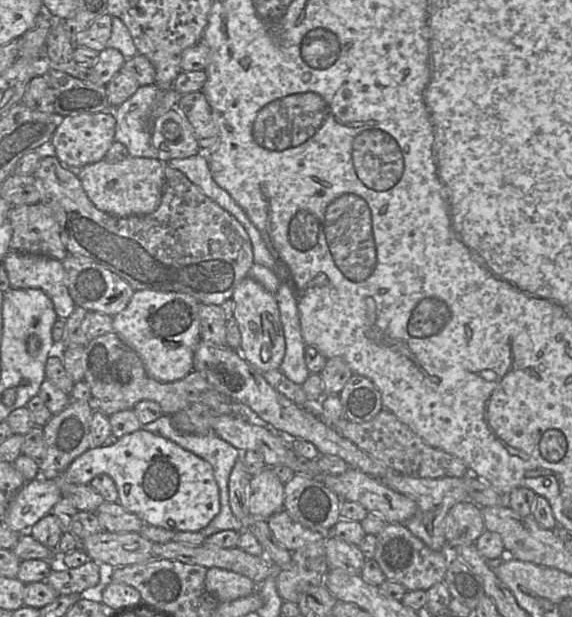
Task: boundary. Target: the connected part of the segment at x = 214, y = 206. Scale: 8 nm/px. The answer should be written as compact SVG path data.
M56 156L42 157L38 168L32 175L41 184L41 199L39 203L41 203L44 207L51 211L51 214L59 224L61 240L69 254L76 254L90 258L94 262L104 266L111 272L117 274L119 277L125 280L134 291L155 290L186 293L194 297L199 303L221 305L225 300L232 297L235 287L241 282L242 279L248 276L248 272L251 266L254 264L250 238L245 228L233 215L224 210L212 199L207 197L181 171L171 168L167 165L163 170L163 192L160 204L157 209L147 215L133 215L128 217L117 217L97 209L85 193L81 181L77 176L76 170L73 170L63 165Z

